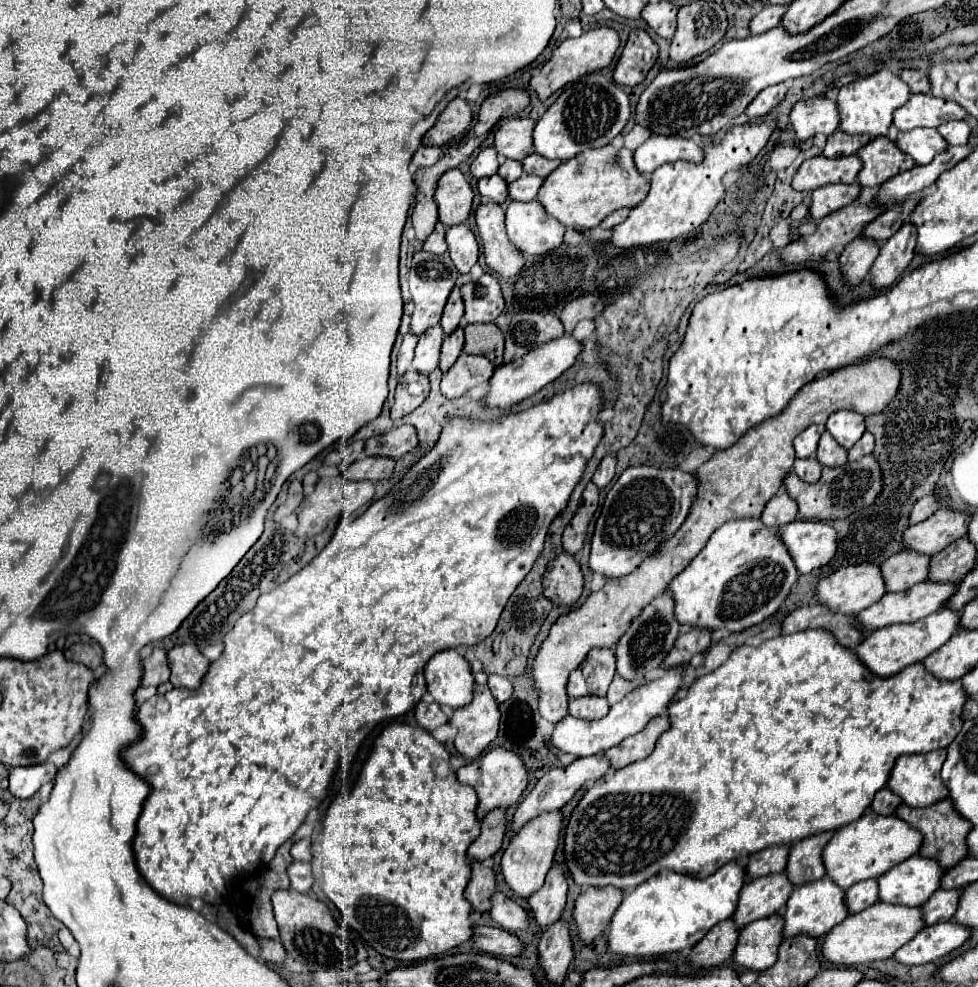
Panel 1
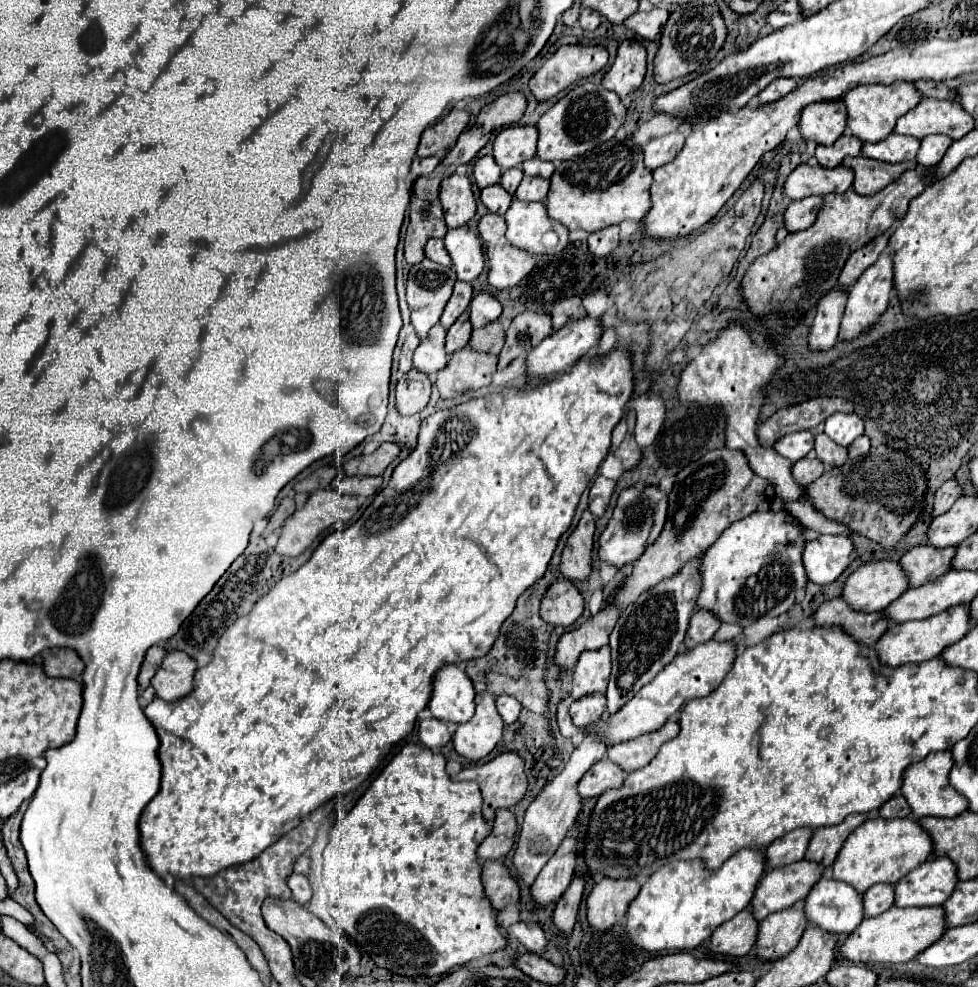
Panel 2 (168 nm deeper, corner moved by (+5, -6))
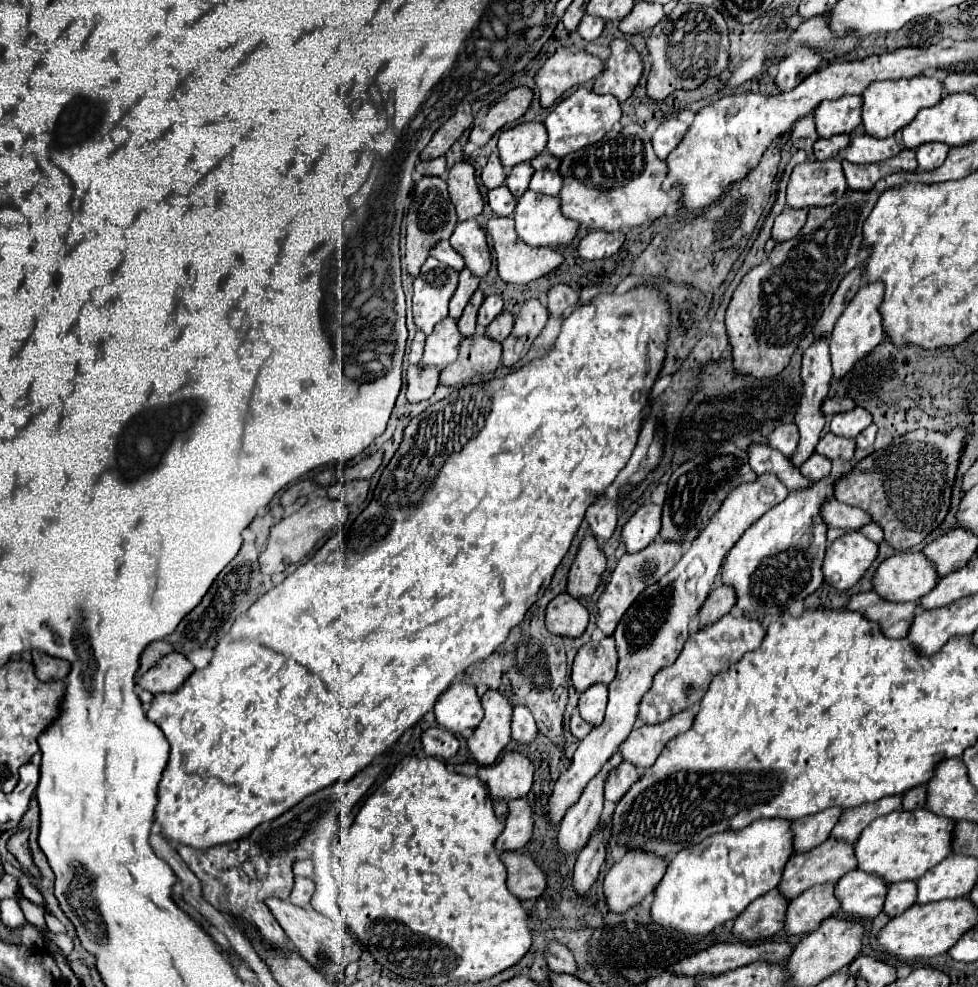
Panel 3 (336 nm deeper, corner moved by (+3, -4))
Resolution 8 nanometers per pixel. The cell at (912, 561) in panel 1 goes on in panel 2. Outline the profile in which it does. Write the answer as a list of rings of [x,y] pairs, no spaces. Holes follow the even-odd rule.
[[[917,545],[911,551],[907,551],[899,559],[899,565],[907,577],[909,587],[921,587],[947,573],[953,553],[955,547],[933,549],[931,545]]]

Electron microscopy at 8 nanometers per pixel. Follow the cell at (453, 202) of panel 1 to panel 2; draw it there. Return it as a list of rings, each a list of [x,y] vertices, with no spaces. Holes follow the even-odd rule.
[[[451,175],[443,179],[439,189],[439,201],[449,229],[457,229],[465,225],[475,215],[477,209],[467,175]]]

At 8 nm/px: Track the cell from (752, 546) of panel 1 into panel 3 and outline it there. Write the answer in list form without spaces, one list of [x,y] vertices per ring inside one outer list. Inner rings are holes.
[[[825,477],[805,489],[791,491],[785,501],[769,509],[759,521],[755,521],[747,533],[741,535],[741,539],[733,545],[729,555],[723,563],[723,583],[733,585],[737,591],[737,607],[745,611],[747,615],[759,613],[759,619],[765,619],[769,615],[781,615],[789,609],[789,605],[797,599],[805,599],[813,591],[817,591],[823,585],[823,557],[827,549],[827,525],[821,517],[821,505],[829,499],[833,499],[833,487],[839,481],[839,477]]]

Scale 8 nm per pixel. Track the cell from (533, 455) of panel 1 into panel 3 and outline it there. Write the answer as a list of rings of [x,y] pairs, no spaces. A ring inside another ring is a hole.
[[[639,285],[623,295],[601,293],[563,320],[551,351],[503,377],[477,385],[465,385],[409,421],[397,453],[381,473],[373,499],[351,523],[349,531],[343,537],[333,535],[327,539],[305,565],[301,565],[281,585],[257,599],[247,615],[241,615],[233,623],[229,635],[217,643],[209,667],[191,673],[175,693],[161,693],[153,697],[147,719],[161,727],[171,745],[169,761],[159,781],[159,803],[155,809],[155,819],[167,839],[181,841],[189,847],[231,843],[243,835],[249,835],[249,831],[253,831],[259,823],[275,819],[275,815],[281,815],[287,811],[287,807],[295,807],[295,803],[335,783],[337,779],[349,781],[363,767],[373,763],[375,757],[393,745],[429,709],[433,709],[435,701],[461,673],[465,673],[467,667],[487,659],[487,655],[491,655],[507,639],[509,631],[523,621],[527,609],[543,595],[541,591],[549,587],[557,565],[571,547],[587,507],[605,493],[619,471],[627,465],[645,419],[643,409],[651,403],[651,389],[665,361],[669,325],[669,297],[655,287]]]

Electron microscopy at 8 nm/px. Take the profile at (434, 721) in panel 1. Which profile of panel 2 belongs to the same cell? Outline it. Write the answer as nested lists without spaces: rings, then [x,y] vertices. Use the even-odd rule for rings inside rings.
[[[429,717],[429,719],[419,721],[419,739],[425,747],[439,749],[451,739],[451,733],[447,731],[447,725],[443,721]]]

